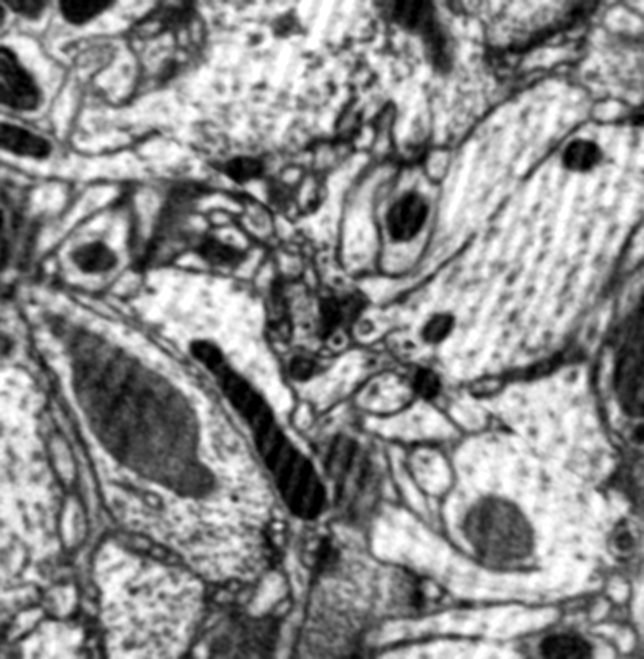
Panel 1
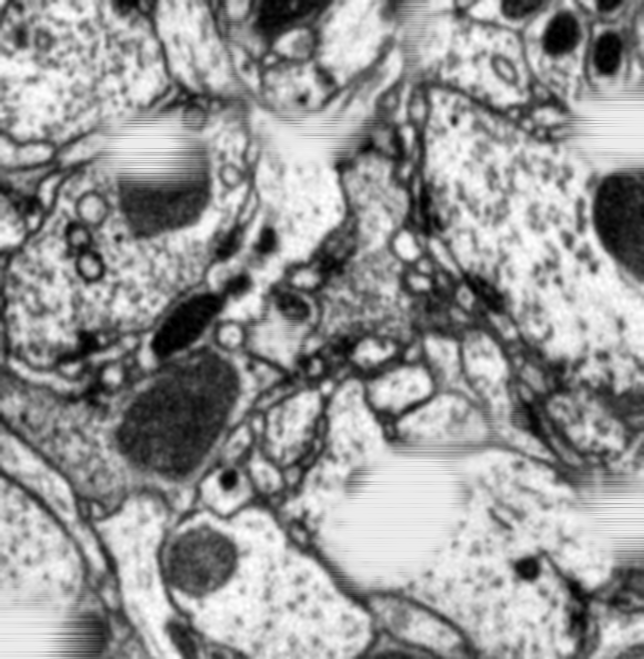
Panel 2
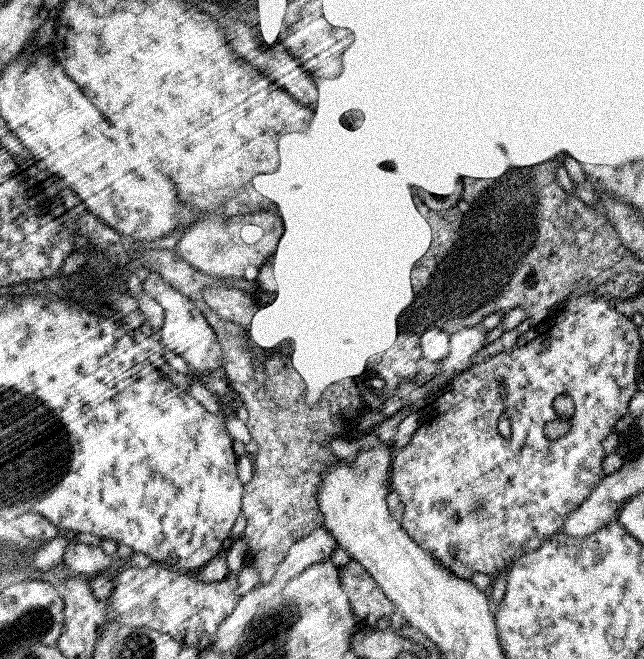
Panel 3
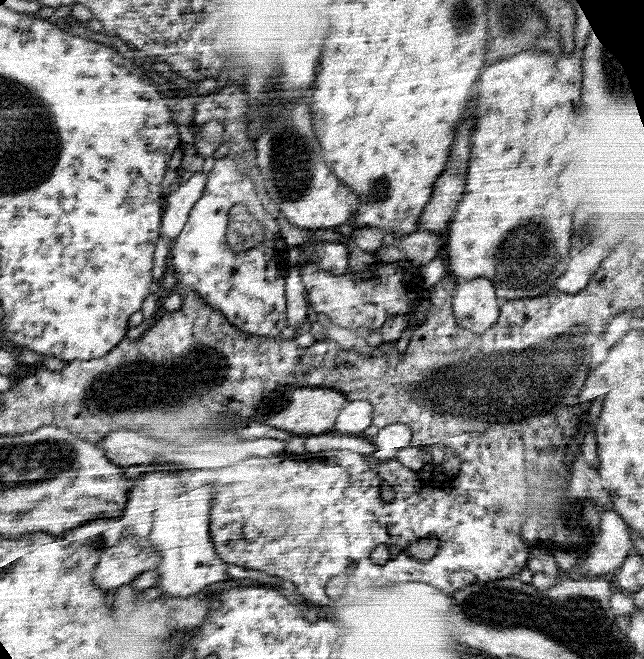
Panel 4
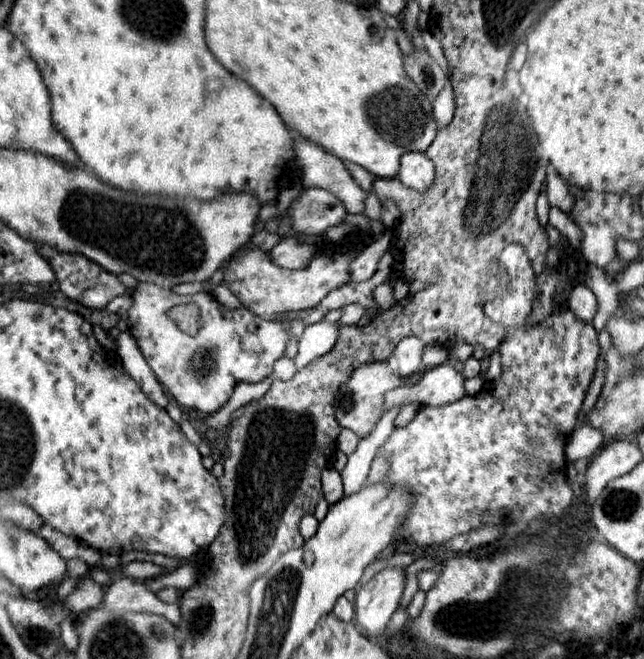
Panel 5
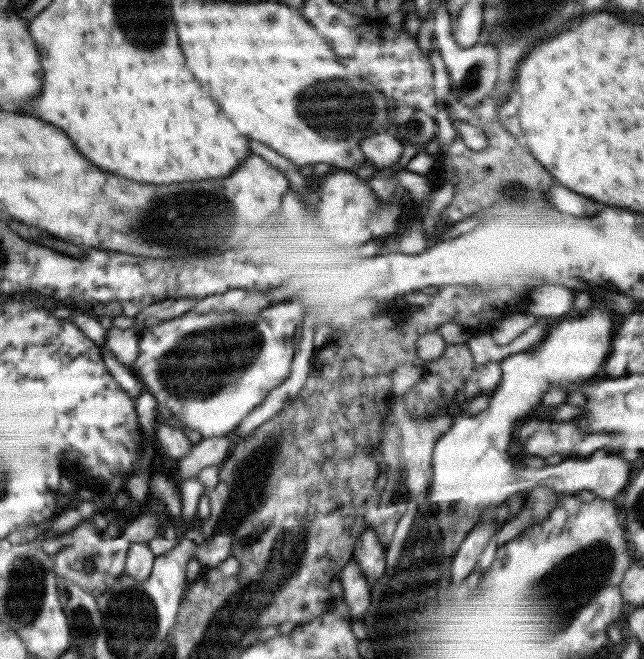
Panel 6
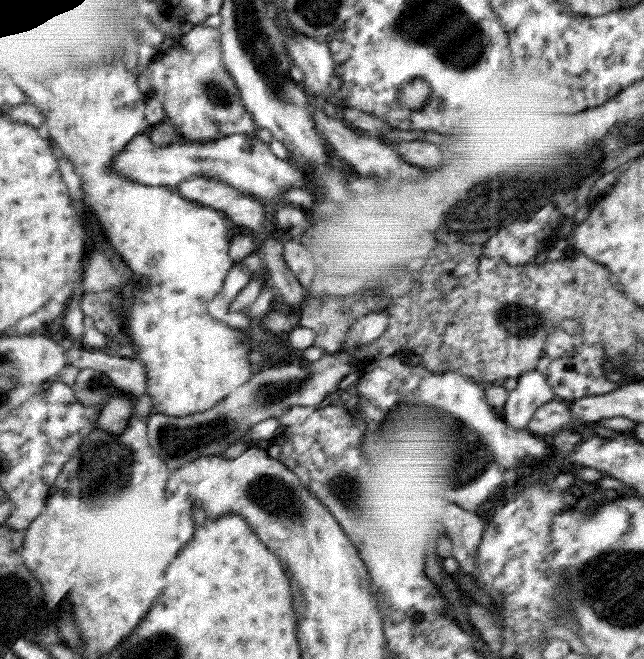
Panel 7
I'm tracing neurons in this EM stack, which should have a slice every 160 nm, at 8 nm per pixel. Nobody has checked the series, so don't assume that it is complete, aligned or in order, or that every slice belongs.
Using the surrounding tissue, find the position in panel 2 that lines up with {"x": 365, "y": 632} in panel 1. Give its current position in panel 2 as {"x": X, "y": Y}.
{"x": 30, "y": 467}

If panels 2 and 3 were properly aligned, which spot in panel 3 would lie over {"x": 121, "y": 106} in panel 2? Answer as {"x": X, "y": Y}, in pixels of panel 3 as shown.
{"x": 542, "y": 576}

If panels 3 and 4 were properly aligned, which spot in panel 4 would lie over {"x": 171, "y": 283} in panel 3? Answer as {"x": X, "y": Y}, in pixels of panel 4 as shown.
{"x": 240, "y": 172}

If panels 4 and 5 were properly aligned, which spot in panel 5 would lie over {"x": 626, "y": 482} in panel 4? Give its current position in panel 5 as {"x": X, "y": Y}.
{"x": 602, "y": 170}

